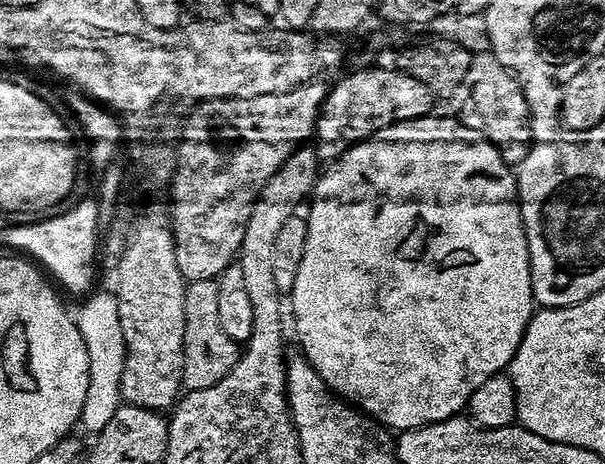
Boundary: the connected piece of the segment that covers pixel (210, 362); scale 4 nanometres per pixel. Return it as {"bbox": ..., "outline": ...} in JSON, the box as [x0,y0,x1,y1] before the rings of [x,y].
{"bbox":[181,280,239,392],"outline":[[[190,280],[185,285],[183,302],[183,374],[181,383],[190,392],[215,386],[215,382],[229,373],[239,355],[238,341],[223,334],[219,326],[219,302],[217,301],[216,280]]]}

